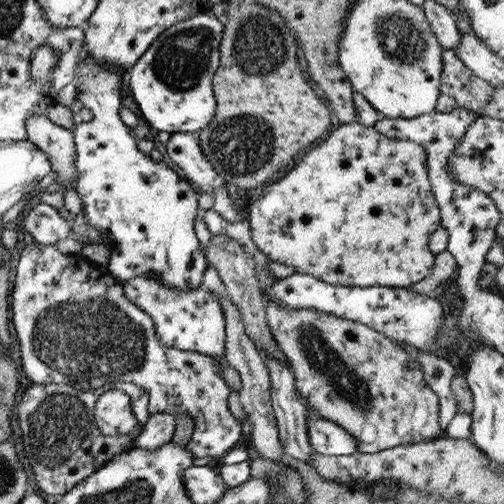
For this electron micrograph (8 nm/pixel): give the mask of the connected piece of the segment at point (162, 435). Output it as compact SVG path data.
M165 412L148 413L145 424L137 432L131 448L154 449L171 441L175 427L174 416Z

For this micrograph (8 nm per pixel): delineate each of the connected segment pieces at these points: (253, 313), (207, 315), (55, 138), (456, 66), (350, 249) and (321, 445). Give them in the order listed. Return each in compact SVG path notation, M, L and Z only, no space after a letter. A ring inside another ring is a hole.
M213 235L209 239L209 246L205 251L206 267L215 269L217 276L225 286L224 294L231 299L231 302L239 309L241 322L245 329L245 334L253 342L253 346L257 348L257 352L267 353L267 357L275 357L279 359L283 365L289 366L285 354L277 348L271 332L269 332L269 324L265 318L265 306L262 296L262 289L257 284L255 278L254 263L250 260L249 254L243 252L243 248L239 246L239 242L231 241L226 235Z
M135 276L122 281L121 287L125 297L151 317L155 336L161 343L179 350L213 356L213 358L224 356L225 318L219 308L219 302L206 288L200 286L187 292L177 292L145 276Z
M44 115L29 116L24 123L26 140L42 150L51 163L51 173L55 171L56 182L60 185L58 192L75 188L77 168L75 168L74 136L72 130L63 129L52 124Z
M443 49L440 60L440 94L453 97L457 107L463 107L473 112L476 117L479 116L487 101L491 99L493 87L477 78L469 68L465 68L452 50Z
M357 123L340 124L332 129L318 143L301 154L295 166L283 177L268 182L253 193L247 214L249 235L255 246L269 261L291 266L295 273L305 273L332 285L354 287L406 288L423 280L433 267L434 254L429 252L428 238L440 227L439 207L431 192L425 168L425 151L421 145L403 139L392 139L377 133L372 127Z
M305 417L308 443L316 454L324 456L344 456L357 450L355 440L338 424L321 417Z

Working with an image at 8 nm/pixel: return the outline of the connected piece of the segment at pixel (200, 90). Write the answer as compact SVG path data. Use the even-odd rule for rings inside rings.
M191 16L161 32L129 68L127 88L150 128L170 134L197 134L209 124L215 112L211 76L219 64L221 33L222 25L215 18Z

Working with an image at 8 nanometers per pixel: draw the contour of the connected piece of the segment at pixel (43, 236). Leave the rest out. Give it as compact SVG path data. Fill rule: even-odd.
M35 202L28 212L24 212L19 223L33 241L42 245L55 245L57 240L73 234L71 224L67 224L53 206L45 203Z

